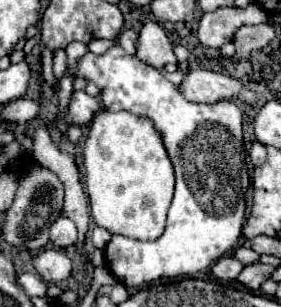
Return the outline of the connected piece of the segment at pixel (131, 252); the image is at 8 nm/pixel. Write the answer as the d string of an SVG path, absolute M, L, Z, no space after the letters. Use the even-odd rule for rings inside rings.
M114 44L102 56L88 52L78 62L76 76L84 76L100 88L104 108L112 112L128 110L154 120L176 170L176 190L164 234L150 242L112 236L104 248L106 264L116 280L134 290L160 278L192 276L230 254L242 234L246 220L244 194L250 186L240 108L232 100L214 106L188 102L154 66L128 56L120 44Z

